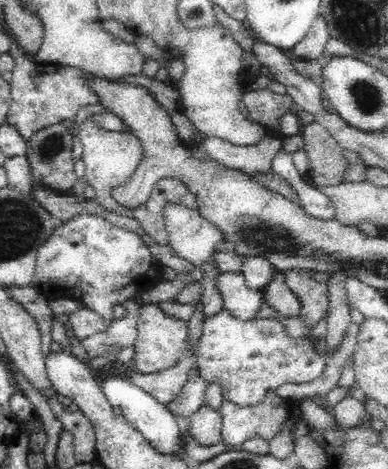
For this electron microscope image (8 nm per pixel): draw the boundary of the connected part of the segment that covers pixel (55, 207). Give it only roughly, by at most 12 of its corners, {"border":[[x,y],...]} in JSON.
{"border":[[32,190],[40,202],[60,222],[92,214],[116,228],[142,232],[138,220],[104,212],[84,196]]}

